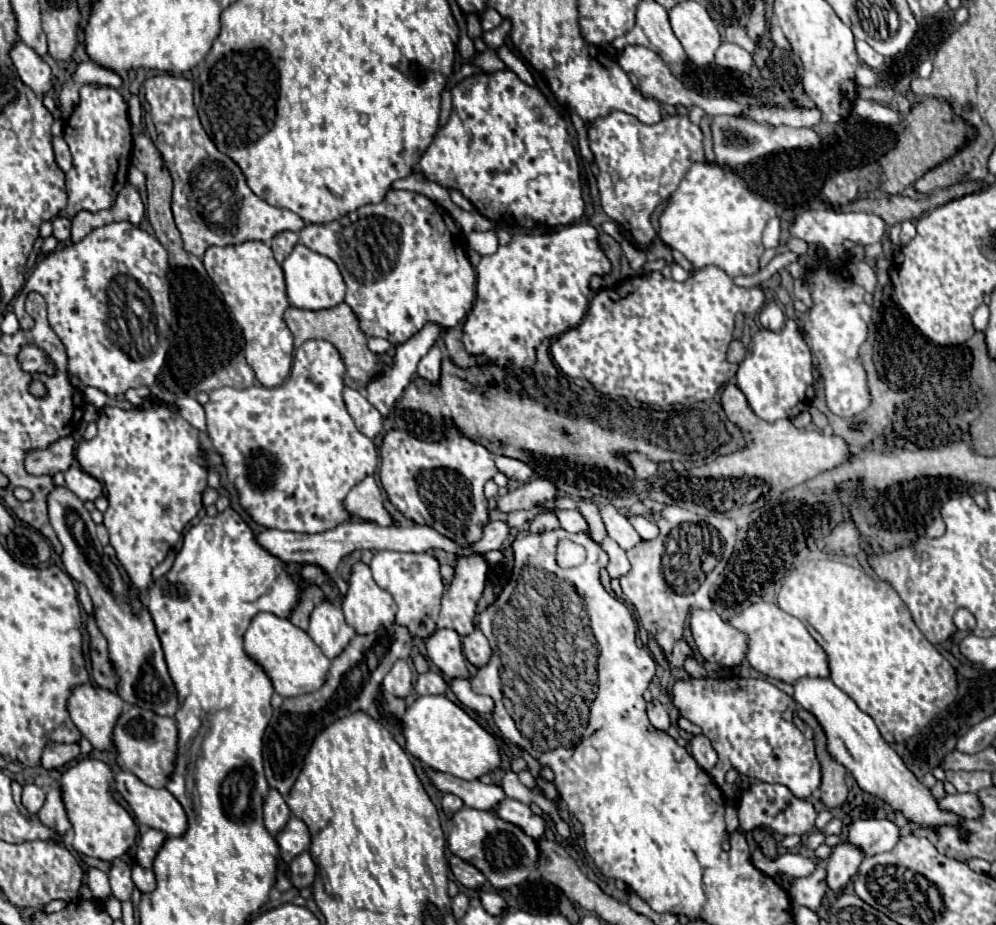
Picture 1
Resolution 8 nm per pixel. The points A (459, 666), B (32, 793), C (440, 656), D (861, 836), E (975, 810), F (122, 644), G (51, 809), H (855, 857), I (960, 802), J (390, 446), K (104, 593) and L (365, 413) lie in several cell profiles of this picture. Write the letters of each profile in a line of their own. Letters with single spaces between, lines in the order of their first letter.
A C
B
D
E I
F K
G
H
J
L

